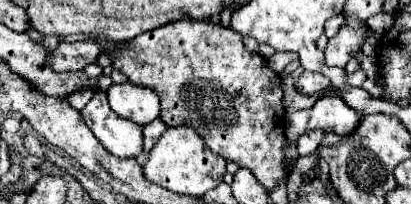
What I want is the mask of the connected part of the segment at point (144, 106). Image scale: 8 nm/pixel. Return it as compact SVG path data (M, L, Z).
M130 81L120 83L120 85L112 83L106 93L108 93L108 103L112 111L138 125L146 125L154 121L160 113L158 95Z

